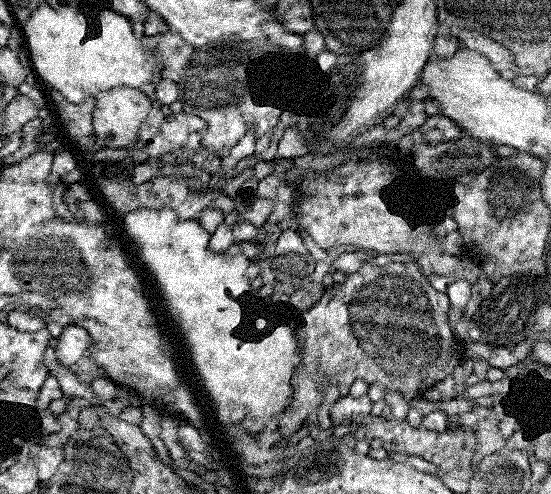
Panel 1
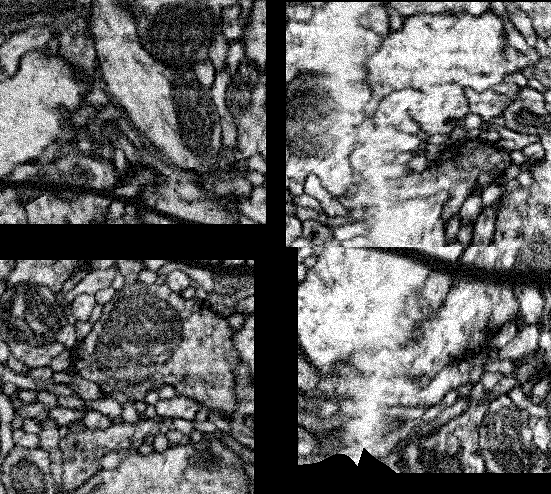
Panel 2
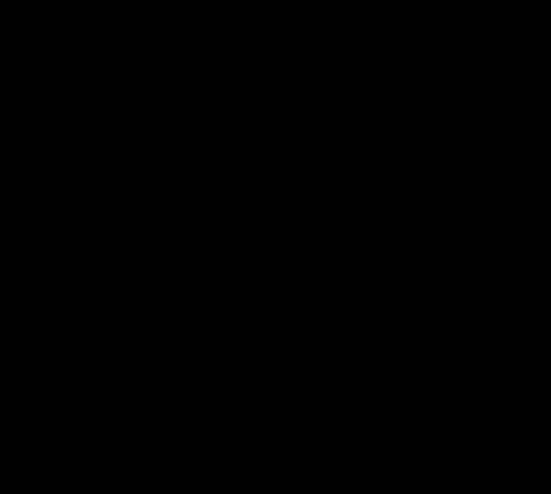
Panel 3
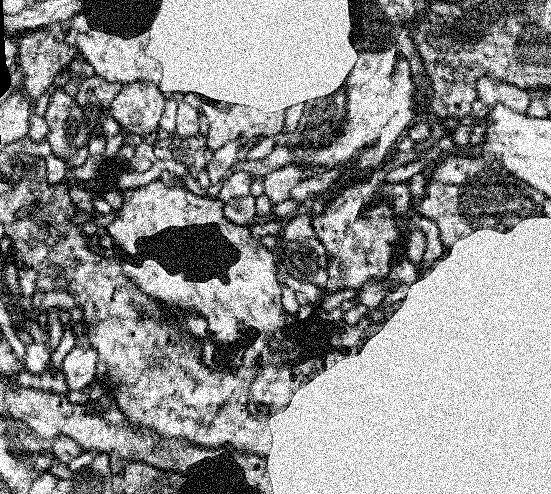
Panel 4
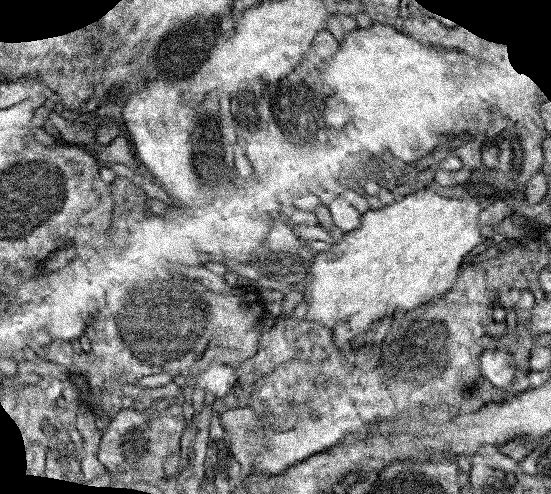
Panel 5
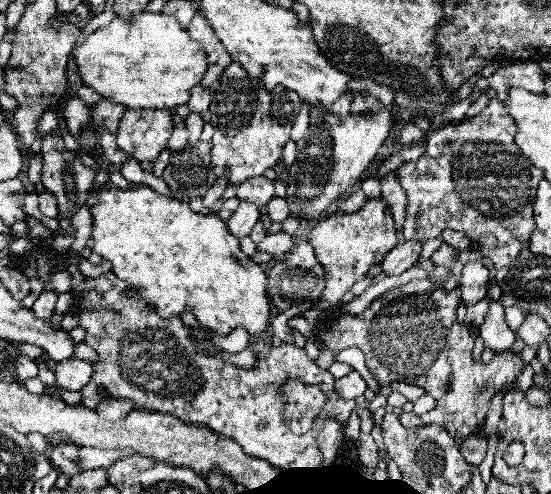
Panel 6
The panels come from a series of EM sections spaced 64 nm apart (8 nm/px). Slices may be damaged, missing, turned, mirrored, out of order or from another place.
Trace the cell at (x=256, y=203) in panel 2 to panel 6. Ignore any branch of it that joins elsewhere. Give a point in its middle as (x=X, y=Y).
(x=277, y=210)

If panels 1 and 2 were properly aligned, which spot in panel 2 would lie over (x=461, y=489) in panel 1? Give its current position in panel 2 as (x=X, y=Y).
(x=68, y=485)

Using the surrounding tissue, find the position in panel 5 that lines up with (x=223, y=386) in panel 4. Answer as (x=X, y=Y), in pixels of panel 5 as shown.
(x=357, y=385)

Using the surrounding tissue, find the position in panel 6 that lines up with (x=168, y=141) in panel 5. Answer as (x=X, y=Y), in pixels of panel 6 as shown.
(x=357, y=124)

